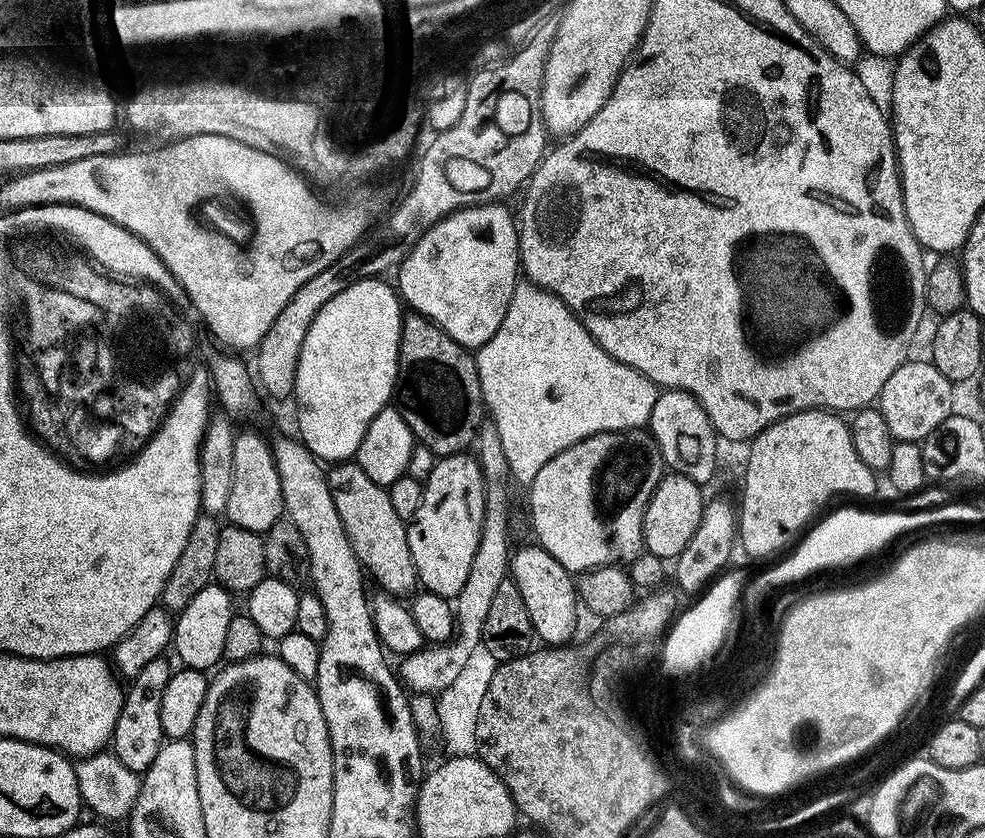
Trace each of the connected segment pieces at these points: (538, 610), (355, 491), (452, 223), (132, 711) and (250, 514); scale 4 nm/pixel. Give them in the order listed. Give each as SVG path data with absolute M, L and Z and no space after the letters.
M531 542L525 548L511 553L510 576L516 581L530 614L532 631L545 645L564 646L576 632L577 585L573 573L562 567L539 543Z
M343 461L333 465L331 468L327 473L329 490L351 547L356 557L360 560L360 567L367 572L371 579L373 576L380 583L377 585L383 591L389 592L391 596L404 598L407 592L413 591L412 593L415 593L418 588L418 577L414 566L414 558L410 554L407 523L395 513L387 489L383 485L372 482L366 476L366 472L357 466L355 461Z
M497 202L494 204L475 204L473 208L460 208L457 212L451 212L449 216L444 216L434 226L430 226L430 230L426 230L426 234L422 234L422 238L418 238L418 242L409 250L408 256L398 266L395 273L395 283L398 285L399 295L402 297L403 303L408 304L413 313L425 316L427 320L432 320L441 330L450 338L454 338L454 342L458 342L463 348L469 350L479 350L490 338L494 338L494 334L498 330L498 326L502 326L502 318L506 318L506 310L510 306L510 298L514 294L518 277L521 275L522 265L520 262L520 234L518 231L518 220L507 208L507 203Z
M163 655L158 656L143 666L136 676L131 677L110 741L110 752L116 756L118 762L137 774L148 771L154 758L158 758L158 750L166 743L162 722L162 693L166 690L166 682L170 682L174 668L165 660Z
M256 432L235 433L233 442L233 482L229 501L224 508L228 524L236 524L251 532L266 534L285 515L282 482L274 462L272 445Z

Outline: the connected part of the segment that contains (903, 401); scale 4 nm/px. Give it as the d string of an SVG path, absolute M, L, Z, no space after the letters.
M905 360L886 378L878 397L878 407L886 426L890 426L893 441L923 442L944 419L953 415L951 408L952 381L947 380L932 363Z

